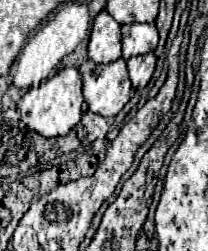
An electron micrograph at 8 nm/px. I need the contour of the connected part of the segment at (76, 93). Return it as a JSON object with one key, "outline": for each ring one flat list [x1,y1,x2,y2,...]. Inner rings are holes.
{"outline":[[60,68,52,78,44,80,40,86,30,88,18,102,18,112,22,124,30,130,38,132,44,138,58,138,66,136,82,118,82,76,76,68]]}

